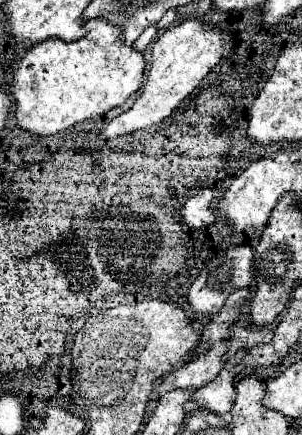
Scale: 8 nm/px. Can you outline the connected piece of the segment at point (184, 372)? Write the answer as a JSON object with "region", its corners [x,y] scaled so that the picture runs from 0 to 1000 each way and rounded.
{"region":[[[758,779],[712,789],[685,811],[632,825],[619,839],[560,857],[546,876],[520,890],[520,903],[540,908],[573,894],[666,894],[732,857],[745,839],[738,816],[752,811],[752,802],[758,802]]]}

